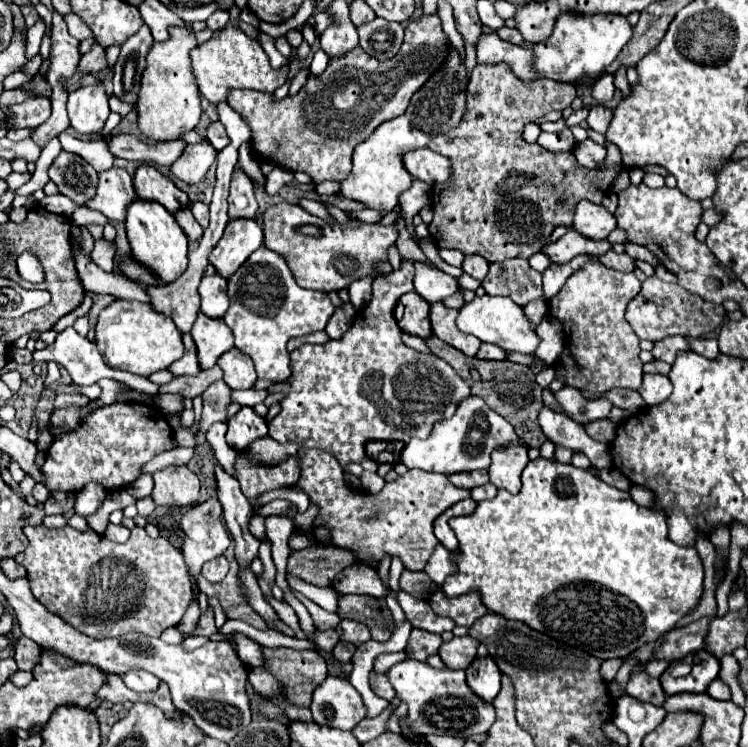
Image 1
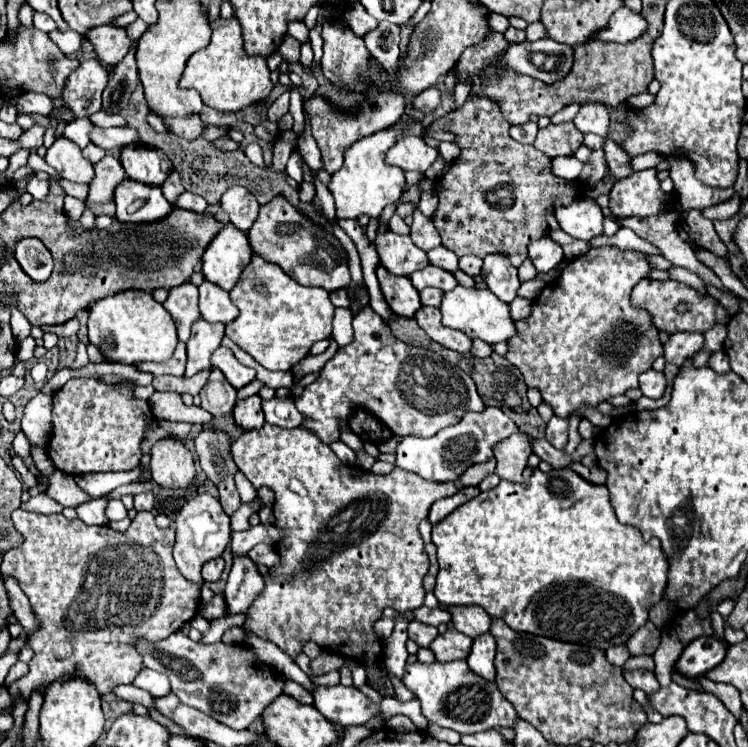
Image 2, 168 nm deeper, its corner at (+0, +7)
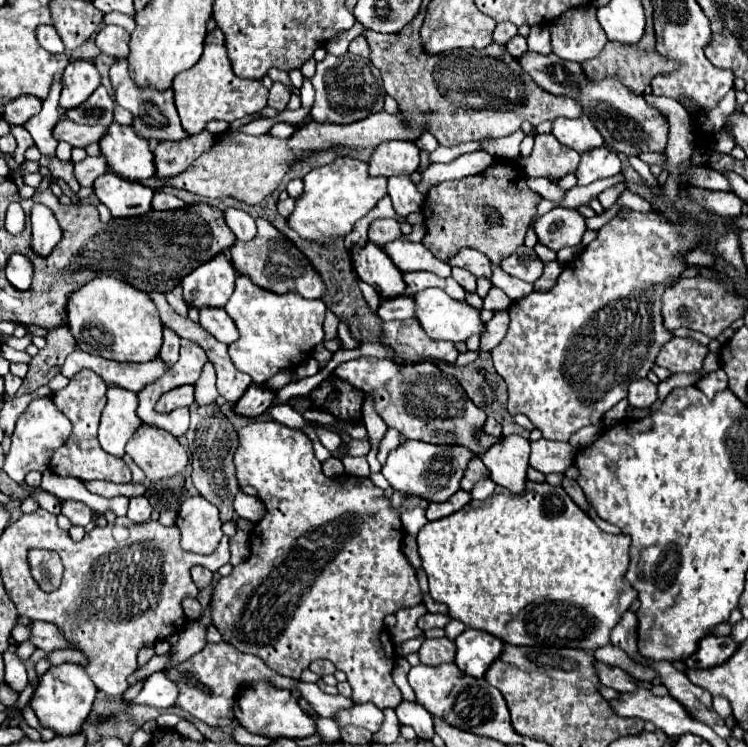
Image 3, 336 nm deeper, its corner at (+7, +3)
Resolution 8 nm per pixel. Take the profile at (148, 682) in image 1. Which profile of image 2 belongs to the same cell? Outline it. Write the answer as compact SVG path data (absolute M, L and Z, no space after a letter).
M144 668L142 672L138 672L136 680L132 682L134 686L150 692L152 696L166 696L170 692L170 682L168 678L162 674L162 672L156 672L156 670L148 670Z

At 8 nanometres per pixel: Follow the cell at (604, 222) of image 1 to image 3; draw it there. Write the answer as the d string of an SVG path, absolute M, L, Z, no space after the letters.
M555 208L539 216L533 224L539 244L559 252L567 246L577 246L585 234L585 218L571 208Z

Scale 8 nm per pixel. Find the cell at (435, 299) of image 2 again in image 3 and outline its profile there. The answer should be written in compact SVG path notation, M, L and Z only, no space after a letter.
M395 296L389 300L381 300L377 316L381 320L405 320L413 318L413 308L415 302L409 296Z

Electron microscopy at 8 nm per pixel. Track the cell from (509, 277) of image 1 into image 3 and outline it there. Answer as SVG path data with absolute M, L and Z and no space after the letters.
M463 248L461 252L457 252L457 256L453 256L453 260L447 260L447 264L465 268L471 274L475 274L477 278L481 278L481 276L489 276L491 278L489 260L485 258L485 254L477 252L475 248Z

